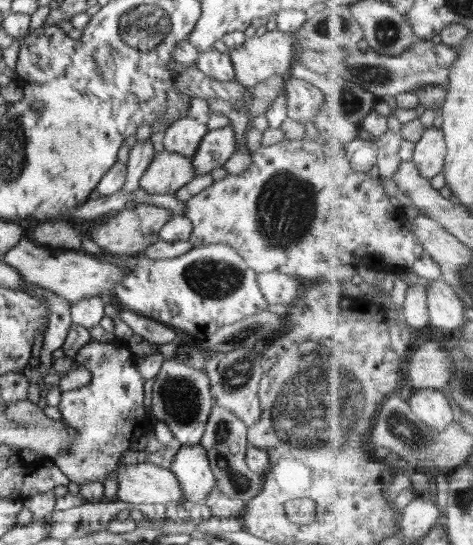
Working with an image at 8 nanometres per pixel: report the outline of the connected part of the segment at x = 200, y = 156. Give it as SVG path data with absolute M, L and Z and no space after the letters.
M231 126L208 131L192 158L195 178L211 174L211 170L223 166L231 154L237 151L236 143L235 131Z

